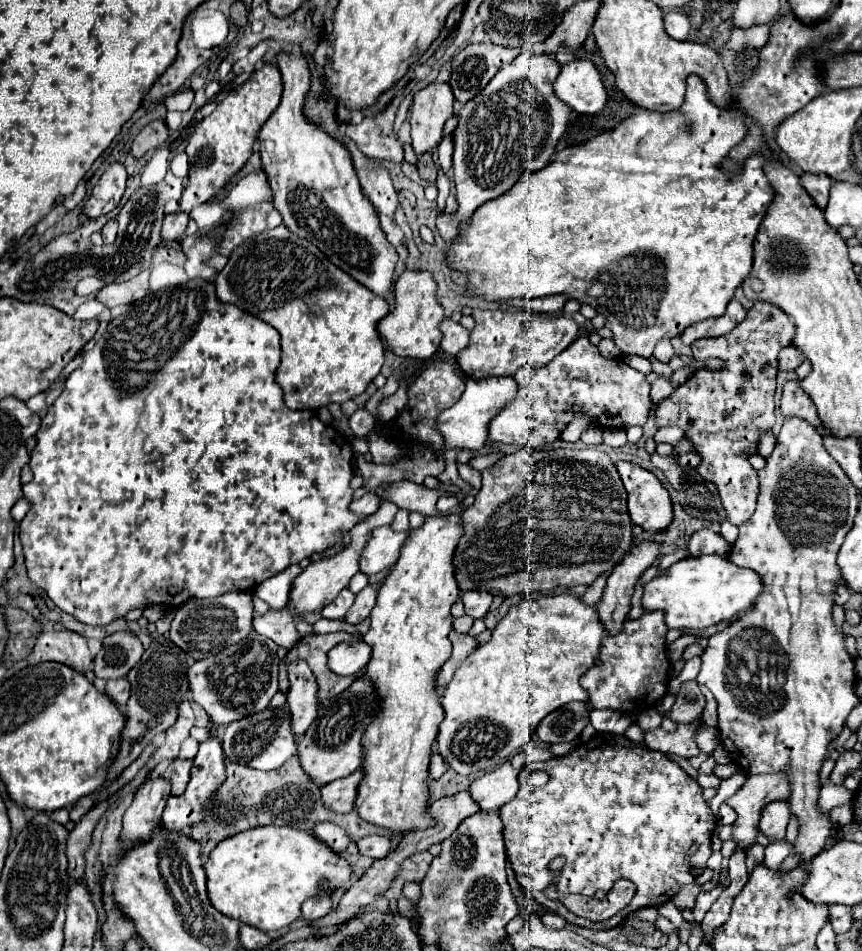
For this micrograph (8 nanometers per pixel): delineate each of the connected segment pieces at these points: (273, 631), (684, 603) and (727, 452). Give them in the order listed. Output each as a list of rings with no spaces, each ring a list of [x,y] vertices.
[[[269,609],[265,615],[255,615],[253,629],[257,633],[273,639],[277,645],[281,645],[285,649],[291,649],[293,643],[297,643],[297,639],[299,639],[299,633],[295,629],[295,619],[287,609],[283,609],[283,611]]]
[[[703,555],[703,557],[685,557],[673,563],[667,573],[657,575],[645,585],[643,607],[649,611],[663,611],[665,623],[669,629],[705,629],[721,621],[731,621],[749,611],[757,597],[763,593],[761,577],[751,571],[737,567],[727,557]]]
[[[757,301],[749,311],[747,317],[727,335],[715,339],[699,339],[691,345],[693,357],[697,361],[707,361],[711,357],[723,361],[723,369],[697,369],[683,385],[679,385],[667,399],[659,401],[655,407],[655,423],[657,427],[681,427],[685,437],[693,443],[695,453],[701,457],[701,463],[695,471],[705,479],[717,485],[723,507],[727,511],[727,519],[733,525],[745,523],[757,503],[759,495],[759,479],[749,463],[749,455],[757,455],[759,437],[773,429],[775,425],[775,383],[777,383],[777,367],[779,367],[779,351],[793,343],[795,337],[795,323],[789,315],[769,301]]]

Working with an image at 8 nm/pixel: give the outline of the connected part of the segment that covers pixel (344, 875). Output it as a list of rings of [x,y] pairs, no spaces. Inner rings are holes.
[[[263,825],[249,831],[237,833],[221,841],[209,855],[205,865],[207,871],[207,893],[211,903],[221,909],[223,915],[229,915],[245,925],[251,925],[261,931],[275,931],[291,925],[301,917],[301,903],[313,897],[333,897],[339,889],[347,887],[353,875],[353,867],[339,857],[329,845],[325,845],[315,835],[283,825]]]

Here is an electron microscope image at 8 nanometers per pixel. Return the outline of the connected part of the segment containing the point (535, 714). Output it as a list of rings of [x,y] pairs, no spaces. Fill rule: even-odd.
[[[545,595],[537,599],[525,599],[513,605],[509,613],[497,623],[491,639],[477,647],[455,671],[453,681],[443,691],[441,705],[445,719],[439,725],[439,753],[457,773],[469,775],[479,769],[493,769],[505,761],[511,751],[523,747],[539,721],[551,711],[571,701],[587,701],[587,691],[579,685],[579,677],[591,669],[599,657],[601,639],[607,635],[599,615],[593,607],[585,605],[579,595]]]

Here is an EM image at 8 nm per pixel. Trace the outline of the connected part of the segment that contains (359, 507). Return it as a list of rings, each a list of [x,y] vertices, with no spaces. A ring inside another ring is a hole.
[[[365,493],[361,499],[357,499],[349,505],[351,513],[355,513],[355,515],[371,515],[377,511],[377,507],[379,507],[379,497],[375,493]]]

